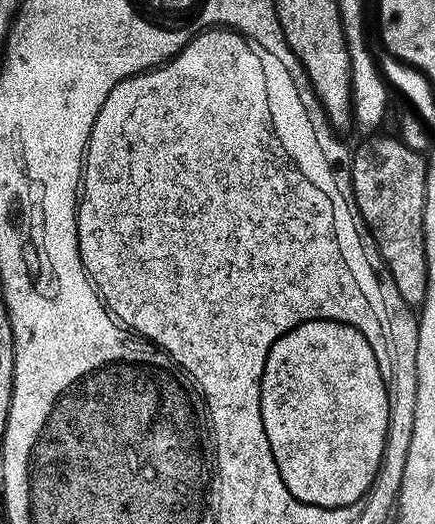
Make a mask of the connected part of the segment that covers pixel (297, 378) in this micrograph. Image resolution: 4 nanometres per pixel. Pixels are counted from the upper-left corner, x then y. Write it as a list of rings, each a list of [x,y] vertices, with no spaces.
[[[328,319],[303,322],[283,334],[269,347],[269,354],[261,373],[261,417],[265,426],[266,440],[269,441],[270,452],[273,453],[274,463],[281,473],[281,479],[289,489],[290,495],[297,497],[303,504],[317,505],[319,508],[344,507],[360,502],[370,490],[370,485],[383,459],[384,441],[387,440],[388,393],[386,378],[381,371],[383,371],[382,364],[379,364],[376,354],[366,340],[363,340],[360,331],[343,322],[333,322]]]

